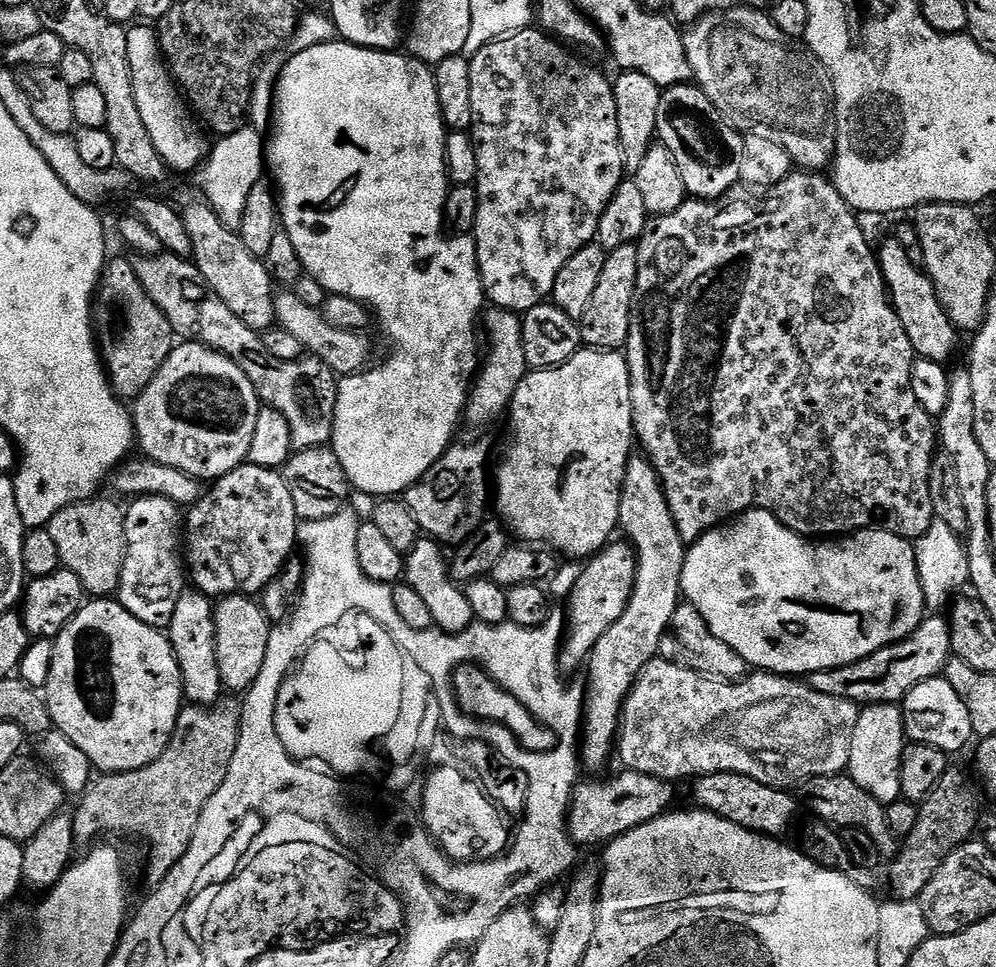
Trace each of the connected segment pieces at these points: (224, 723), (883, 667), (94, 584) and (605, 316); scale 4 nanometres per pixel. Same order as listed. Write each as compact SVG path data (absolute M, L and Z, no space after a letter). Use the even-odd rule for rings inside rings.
M217 702L211 706L185 706L181 708L178 714L176 729L170 738L170 742L166 746L166 750L157 760L150 762L150 766L142 766L133 772L104 774L99 777L101 780L99 780L99 778L93 779L91 783L89 783L88 789L79 797L80 805L77 806L76 812L74 811L74 815L72 816L73 832L76 835L77 841L84 842L84 840L92 840L88 842L96 842L101 838L112 838L108 836L137 836L138 839L145 840L145 842L148 843L149 885L155 886L161 884L166 878L166 874L170 874L170 870L174 870L176 863L186 854L186 850L194 838L194 830L198 826L198 818L203 814L206 802L210 802L210 798L214 798L218 786L222 786L222 782L230 770L230 762L234 758L234 750L238 746L240 709L235 703L233 705L224 703L225 702Z
M943 615L921 620L918 627L905 640L897 640L882 650L870 654L865 660L847 664L841 668L827 668L824 672L809 672L806 677L808 687L834 698L846 698L856 704L899 705L904 696L922 682L932 680L943 673L949 660L953 659L952 639L947 619Z
M93 498L68 504L46 525L63 567L79 578L85 593L108 598L120 587L120 568L124 558L124 512L111 499Z
M636 244L618 246L609 252L606 267L598 278L594 298L586 306L586 314L578 321L581 341L589 348L601 350L620 350L627 345L632 309L636 302L636 283L638 282L638 247Z

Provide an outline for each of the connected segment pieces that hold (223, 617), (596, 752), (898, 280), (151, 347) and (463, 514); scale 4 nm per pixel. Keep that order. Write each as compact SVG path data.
M225 596L215 605L212 617L216 631L216 661L220 683L237 694L243 694L262 674L262 661L266 659L266 642L270 624L255 599L247 596Z
M640 454L628 461L618 528L629 536L625 537L636 550L636 577L622 618L598 638L598 646L594 646L586 661L588 688L582 717L582 764L585 769L600 768L611 756L613 759L624 700L644 668L661 655L660 643L671 626L676 608L682 603L686 541L678 534L678 526L670 514L660 475L651 460Z
M889 238L881 248L878 248L878 261L892 304L896 307L898 318L910 338L917 357L921 360L933 360L939 364L948 362L956 352L958 330L950 322L944 307L940 305L936 288L932 285L928 273L917 261L908 257L900 241L895 238Z
M131 259L116 260L113 264L111 261L105 267L98 300L99 303L100 300L104 303L98 308L99 327L101 324L106 335L113 335L112 345L106 350L103 349L102 363L113 392L121 401L135 401L136 397L144 393L146 386L150 386L154 374L162 370L162 362L166 362L166 358L171 354L174 347L174 329L170 326L166 314L162 314L162 310L154 302L154 298L146 294Z
M453 443L447 452L430 466L426 475L403 493L404 505L414 514L421 533L433 536L441 545L459 546L484 523L484 503L490 500L490 480L484 477L488 448L484 444Z

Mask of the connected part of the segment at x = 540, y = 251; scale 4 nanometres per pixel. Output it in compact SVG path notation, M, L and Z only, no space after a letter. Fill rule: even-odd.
M529 26L522 32L514 32L503 40L495 40L478 50L470 60L470 102L472 103L472 126L470 135L476 146L478 158L478 174L474 185L478 194L478 218L474 229L474 251L480 267L480 277L484 287L484 295L492 300L497 309L505 312L523 314L534 306L545 303L554 290L554 282L558 278L558 270L582 250L582 246L593 243L598 230L598 222L610 206L610 198L618 190L618 186L626 179L624 155L618 134L618 108L614 102L613 81L607 80L596 68L591 68L584 60L579 60L559 39L551 40L543 31L535 32Z

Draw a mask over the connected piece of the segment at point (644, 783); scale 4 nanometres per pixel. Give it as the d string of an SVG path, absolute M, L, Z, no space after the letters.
M620 770L617 776L609 778L605 784L577 783L572 792L572 804L568 808L568 834L573 845L607 845L627 837L627 832L635 833L644 824L663 816L673 807L676 792L669 781L661 776L651 776L631 770Z

